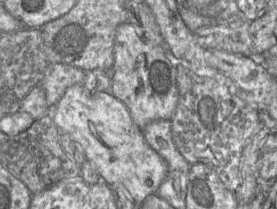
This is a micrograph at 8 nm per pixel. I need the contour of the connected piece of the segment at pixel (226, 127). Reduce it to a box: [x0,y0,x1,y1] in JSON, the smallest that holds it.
[166,49,259,192]

